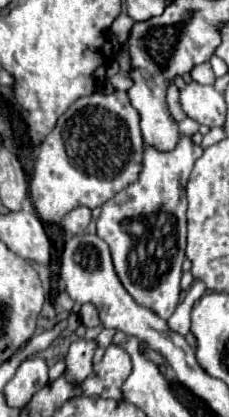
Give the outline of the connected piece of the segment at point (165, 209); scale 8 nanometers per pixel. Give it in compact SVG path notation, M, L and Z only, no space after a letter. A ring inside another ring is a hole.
M181 136L177 146L169 152L147 146L139 180L127 186L117 198L107 200L97 218L97 236L109 244L121 284L137 304L153 310L163 320L169 320L179 304L179 280L183 274L181 264L185 260L187 238L185 186L201 154L203 148L193 144L187 136ZM135 220L141 220L141 224L135 224Z

